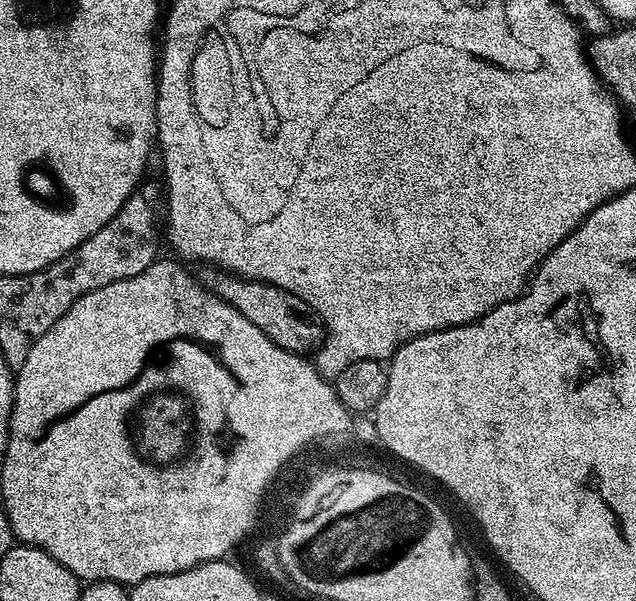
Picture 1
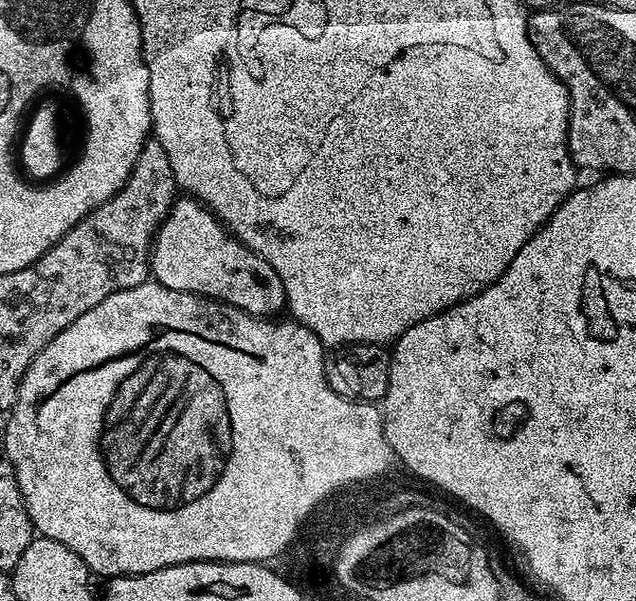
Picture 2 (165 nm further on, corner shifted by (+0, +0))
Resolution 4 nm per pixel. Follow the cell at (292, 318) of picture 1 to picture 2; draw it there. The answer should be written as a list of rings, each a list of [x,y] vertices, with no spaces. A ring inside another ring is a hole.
[[[195,198],[177,199],[161,222],[152,242],[150,276],[170,290],[207,296],[257,318],[275,317],[286,308],[284,283],[274,274],[274,266],[251,252],[225,228],[211,208]]]

